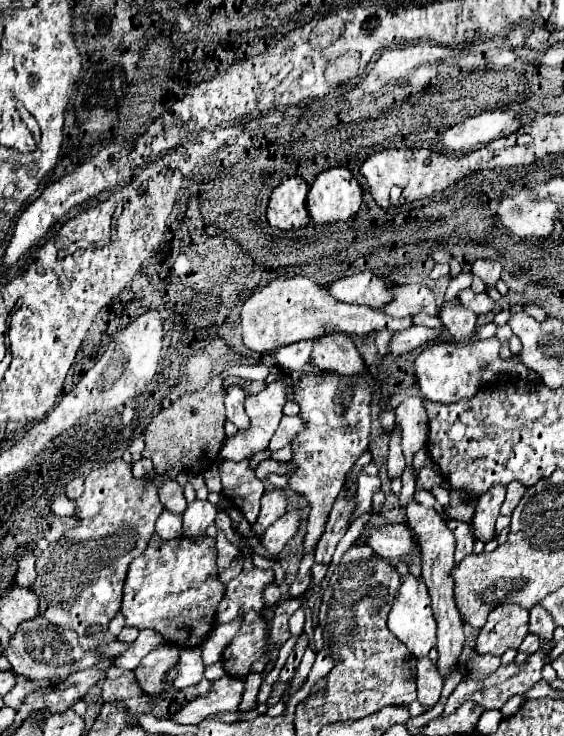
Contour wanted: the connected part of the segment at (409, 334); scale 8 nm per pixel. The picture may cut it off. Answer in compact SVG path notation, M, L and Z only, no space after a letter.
M410 327L406 331L400 331L400 333L394 333L392 339L388 341L388 351L390 355L404 355L428 341L432 341L434 337L438 337L440 331L432 331L428 327Z

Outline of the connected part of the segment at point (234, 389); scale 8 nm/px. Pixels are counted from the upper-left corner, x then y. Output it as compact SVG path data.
M230 385L228 387L228 393L226 393L226 417L228 421L232 421L240 431L248 431L250 427L250 419L246 415L246 409L244 409L244 391L238 387L238 385Z

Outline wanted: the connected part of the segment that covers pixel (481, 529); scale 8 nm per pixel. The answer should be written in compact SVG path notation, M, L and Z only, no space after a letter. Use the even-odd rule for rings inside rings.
M492 487L488 489L476 503L476 513L474 513L474 519L470 521L472 525L472 537L478 539L478 541L492 541L494 539L494 523L496 523L496 517L500 513L500 505L504 501L504 493L506 493L506 487Z

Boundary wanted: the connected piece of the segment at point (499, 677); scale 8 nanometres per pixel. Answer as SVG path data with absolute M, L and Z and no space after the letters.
M540 651L528 655L528 659L524 663L510 663L510 665L500 665L492 675L488 675L486 679L482 681L466 681L462 679L458 683L458 687L452 691L452 695L448 697L448 703L446 703L446 709L444 709L444 717L448 717L458 705L462 705L466 699L472 699L476 701L478 705L482 705L484 709L500 709L504 703L506 703L506 697L512 697L512 695L522 695L526 689L530 689L536 681L542 679L542 657L540 657Z

